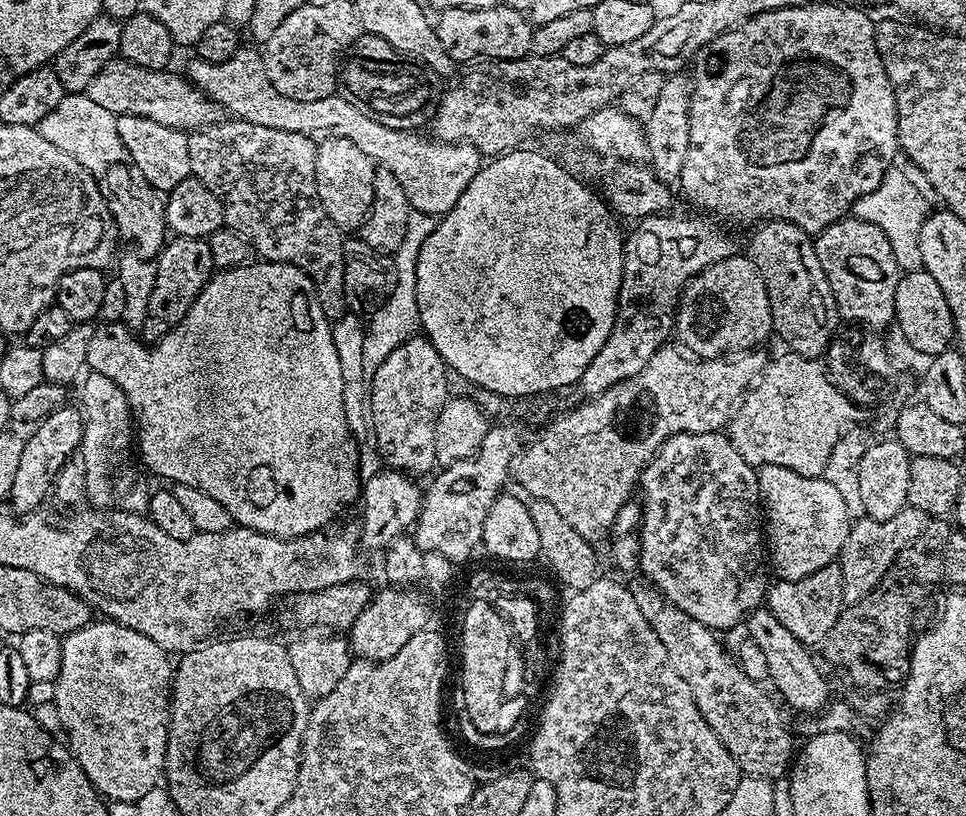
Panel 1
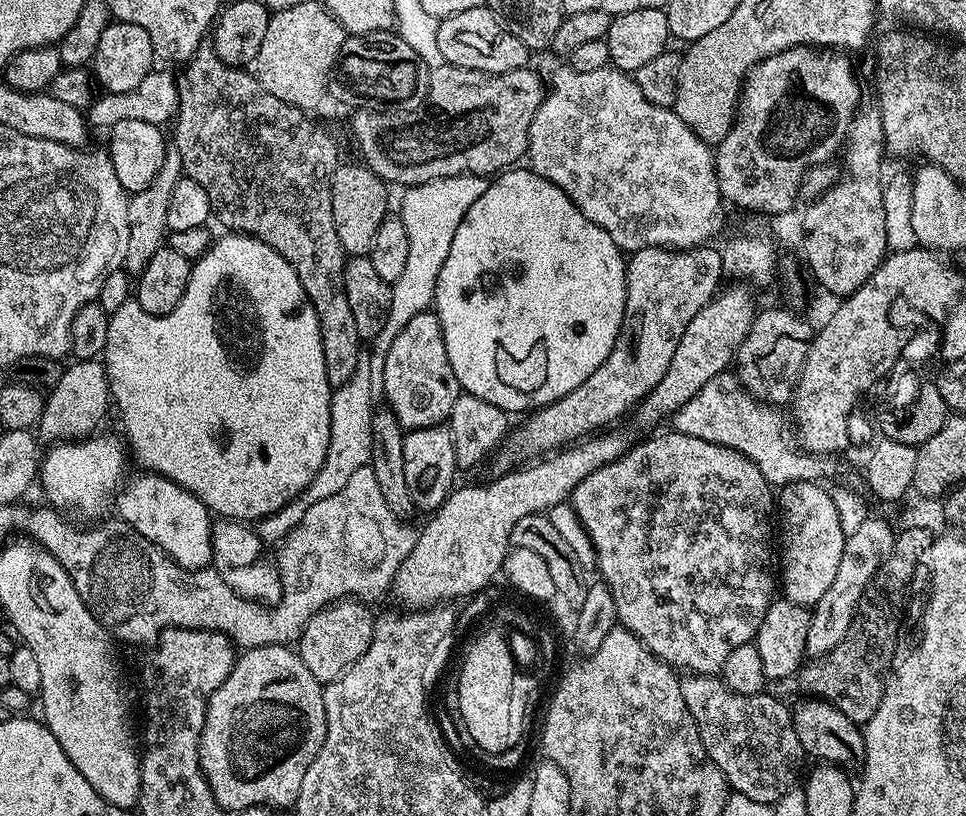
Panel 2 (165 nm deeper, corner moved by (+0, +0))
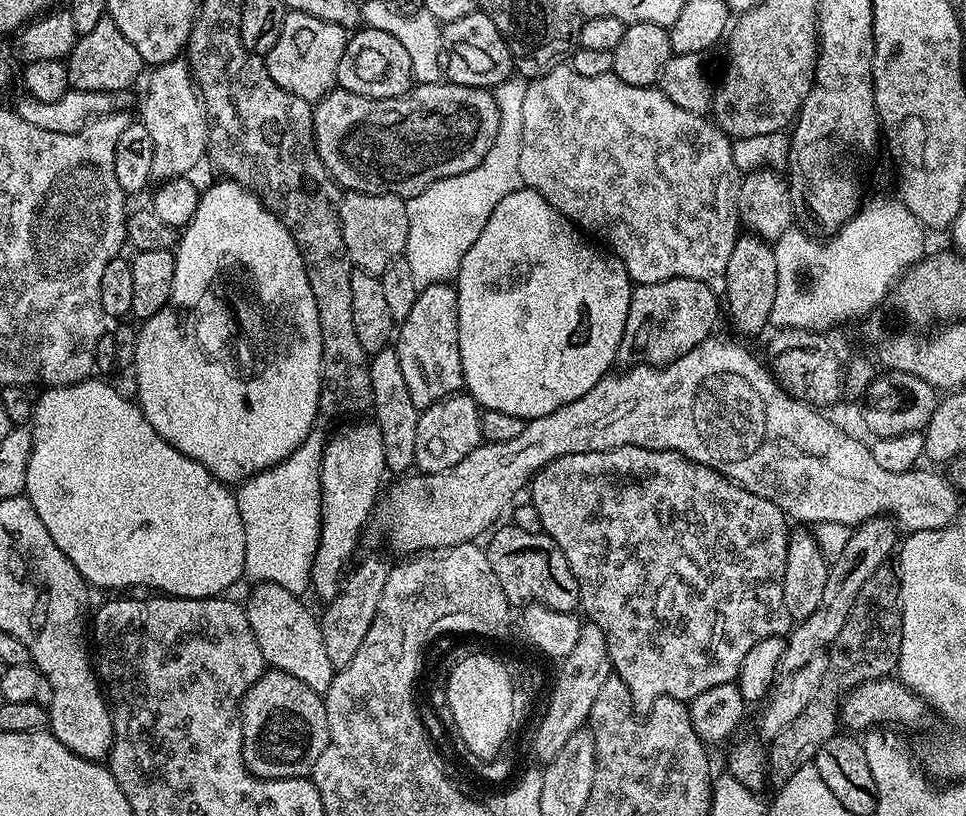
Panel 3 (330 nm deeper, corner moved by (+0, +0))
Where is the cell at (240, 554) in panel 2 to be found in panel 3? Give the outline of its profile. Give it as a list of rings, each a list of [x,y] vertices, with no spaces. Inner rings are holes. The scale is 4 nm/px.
[[[257,583],[253,588],[256,589],[252,597],[246,600],[246,611],[250,618],[250,630],[254,630],[254,638],[258,638],[265,665],[298,678],[298,682],[304,682],[310,690],[321,694],[327,692],[334,669],[330,657],[326,655],[326,642],[322,642],[317,613],[312,613],[297,593],[282,590],[282,586],[277,584]]]

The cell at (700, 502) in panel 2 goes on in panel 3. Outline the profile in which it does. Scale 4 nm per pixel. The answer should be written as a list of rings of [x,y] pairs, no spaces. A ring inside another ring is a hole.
[[[622,446],[605,452],[579,452],[551,460],[542,471],[532,477],[531,492],[532,508],[540,519],[539,527],[559,546],[562,554],[566,554],[566,562],[578,582],[583,615],[596,624],[598,630],[602,630],[608,643],[613,673],[623,682],[626,690],[630,690],[632,708],[637,715],[646,716],[658,698],[672,697],[675,700],[691,702],[698,694],[710,690],[710,686],[733,683],[740,674],[742,658],[750,654],[753,646],[758,646],[758,642],[763,640],[787,637],[792,631],[794,621],[786,610],[782,594],[790,521],[782,509],[774,506],[774,502],[758,498],[758,494],[753,492],[747,492],[739,484],[727,480],[721,472],[695,464],[693,460],[687,460],[677,452]]]

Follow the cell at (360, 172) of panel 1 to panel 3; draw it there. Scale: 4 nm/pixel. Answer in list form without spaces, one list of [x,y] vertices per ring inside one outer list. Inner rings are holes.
[[[383,190],[378,194],[344,192],[340,198],[340,221],[342,238],[353,269],[380,277],[393,262],[404,256],[408,241],[408,205],[405,197],[393,196]]]

